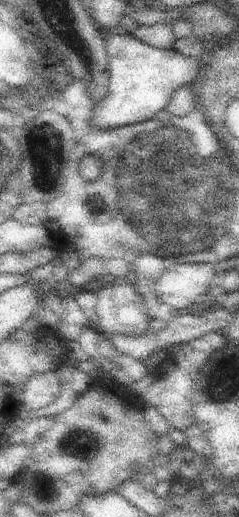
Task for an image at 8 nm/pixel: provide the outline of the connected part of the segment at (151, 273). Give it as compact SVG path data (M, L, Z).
M143 252L133 265L136 273L135 288L145 300L149 316L157 321L155 311L157 306L161 306L161 302L155 292L155 286L169 265L165 263L161 254L153 254L153 252Z

